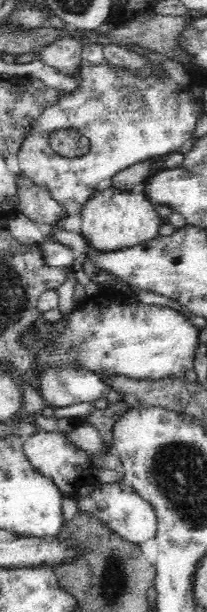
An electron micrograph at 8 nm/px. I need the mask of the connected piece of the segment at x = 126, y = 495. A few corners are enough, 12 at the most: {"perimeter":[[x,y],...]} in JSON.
{"perimeter":[[96,485],[77,507],[111,523],[123,538],[156,537],[155,506],[130,486]]}

